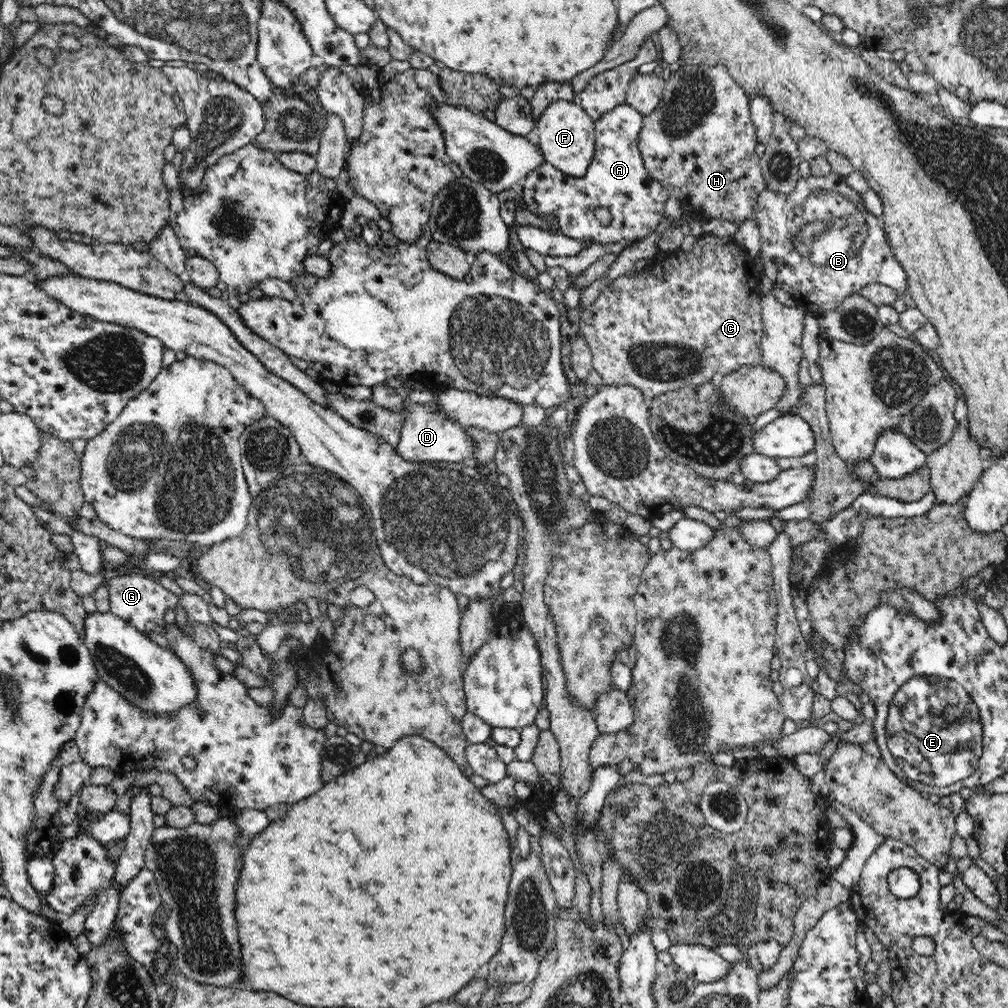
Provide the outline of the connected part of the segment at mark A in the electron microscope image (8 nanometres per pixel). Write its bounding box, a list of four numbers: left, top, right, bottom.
[522,103,670,246]

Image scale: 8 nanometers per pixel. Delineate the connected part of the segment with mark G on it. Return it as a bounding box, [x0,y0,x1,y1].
[106,575,179,634]

